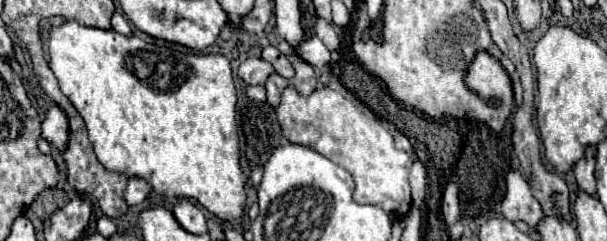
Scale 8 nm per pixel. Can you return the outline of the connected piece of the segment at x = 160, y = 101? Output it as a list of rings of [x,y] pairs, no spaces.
[[[66,21],[50,31],[50,69],[62,93],[82,115],[98,161],[128,179],[144,179],[152,193],[194,199],[204,209],[240,225],[246,207],[246,175],[240,167],[240,139],[236,129],[236,87],[232,67],[224,55],[196,55],[174,47],[124,37],[116,31],[84,27]]]

